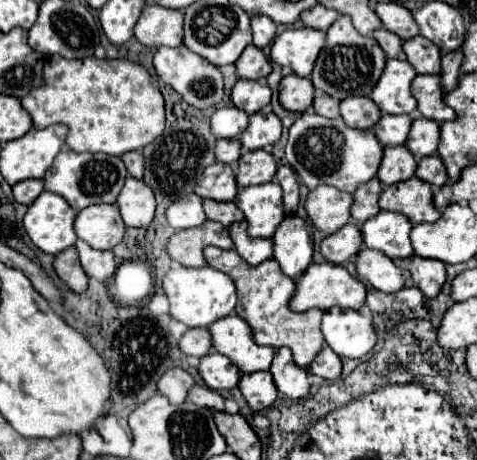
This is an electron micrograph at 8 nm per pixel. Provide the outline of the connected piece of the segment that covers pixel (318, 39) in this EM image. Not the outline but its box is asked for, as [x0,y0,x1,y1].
[271,28,325,76]

